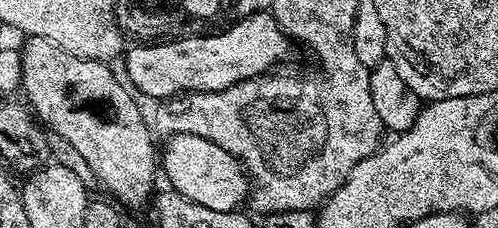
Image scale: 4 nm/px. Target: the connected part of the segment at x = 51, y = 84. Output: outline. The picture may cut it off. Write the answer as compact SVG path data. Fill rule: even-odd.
M31 36L25 42L27 44L20 48L20 88L23 93L26 91L25 99L35 117L81 153L92 166L99 185L106 187L123 209L145 209L156 191L156 148L154 152L151 125L148 120L146 125L137 102L130 97L131 89L114 77L109 63L76 58L39 36Z

